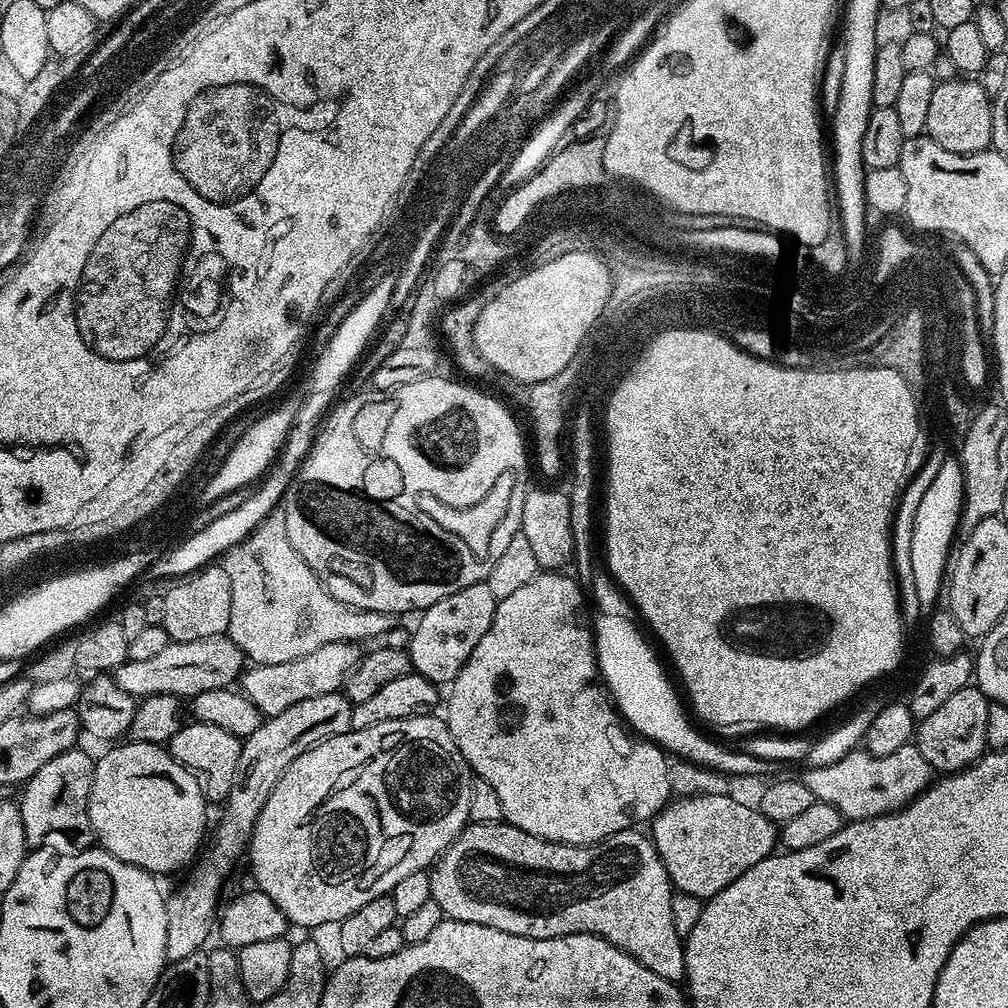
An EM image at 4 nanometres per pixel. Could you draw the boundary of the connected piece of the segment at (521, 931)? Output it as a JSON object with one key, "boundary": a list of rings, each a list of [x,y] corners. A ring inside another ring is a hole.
{"boundary":[[[507,822],[469,823],[431,865],[428,877],[431,900],[442,906],[449,920],[474,922],[535,940],[579,932],[594,934],[642,962],[646,970],[654,970],[654,974],[673,982],[684,980],[684,941],[678,930],[674,930],[672,881],[655,844],[640,830],[619,832],[593,844],[557,844],[554,840],[526,834],[526,830],[518,830]]]}

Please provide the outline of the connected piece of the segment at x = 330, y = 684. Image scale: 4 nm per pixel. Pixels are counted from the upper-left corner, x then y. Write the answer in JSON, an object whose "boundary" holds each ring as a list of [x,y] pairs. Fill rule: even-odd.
{"boundary":[[[351,641],[327,643],[290,662],[251,665],[241,673],[241,691],[258,706],[265,717],[277,716],[296,702],[341,689],[359,660],[360,650],[357,648]]]}

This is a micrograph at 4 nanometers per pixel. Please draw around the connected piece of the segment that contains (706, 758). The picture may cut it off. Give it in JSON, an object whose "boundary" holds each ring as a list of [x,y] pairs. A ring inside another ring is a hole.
{"boundary":[[[598,572],[592,577],[590,591],[595,612],[592,629],[597,668],[617,711],[637,735],[679,759],[714,769],[732,778],[764,775],[770,778],[784,774],[783,761],[764,760],[746,753],[742,748],[732,750],[694,728],[688,718],[689,713],[686,710],[684,713],[682,708],[681,693],[678,690],[677,693],[672,686],[661,662],[630,616],[632,606],[623,589],[611,575]]]}

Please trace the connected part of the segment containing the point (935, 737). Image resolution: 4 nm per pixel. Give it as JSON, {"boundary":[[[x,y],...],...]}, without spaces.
{"boundary":[[[975,686],[958,690],[934,714],[919,721],[914,733],[916,749],[937,773],[955,774],[976,763],[988,748],[986,742],[986,710],[989,699]]]}

